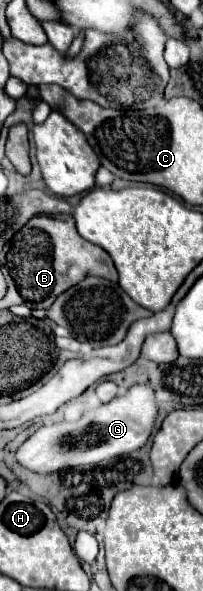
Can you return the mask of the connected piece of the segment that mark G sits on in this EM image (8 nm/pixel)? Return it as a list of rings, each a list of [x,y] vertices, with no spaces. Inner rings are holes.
[[[134,384],[126,390],[124,396],[118,396],[106,404],[100,404],[94,410],[82,414],[76,422],[58,422],[38,428],[18,450],[16,460],[20,466],[36,474],[52,474],[60,470],[90,470],[98,468],[104,462],[130,454],[146,444],[156,422],[158,406],[154,390],[148,384]]]

